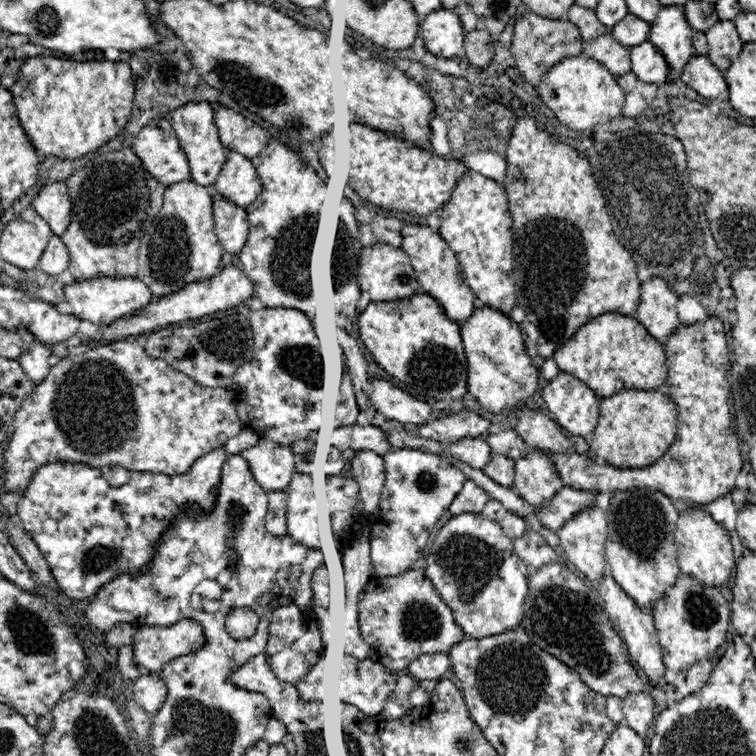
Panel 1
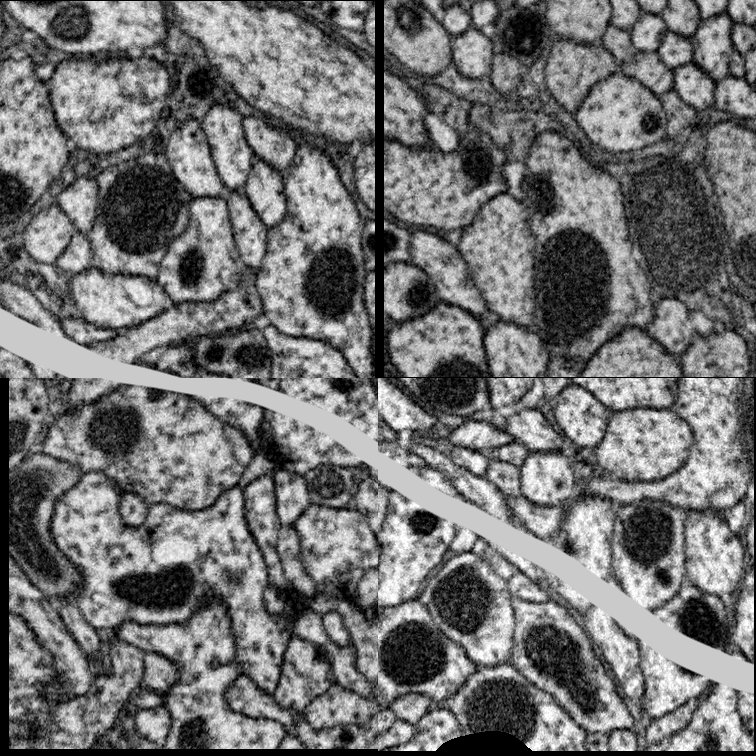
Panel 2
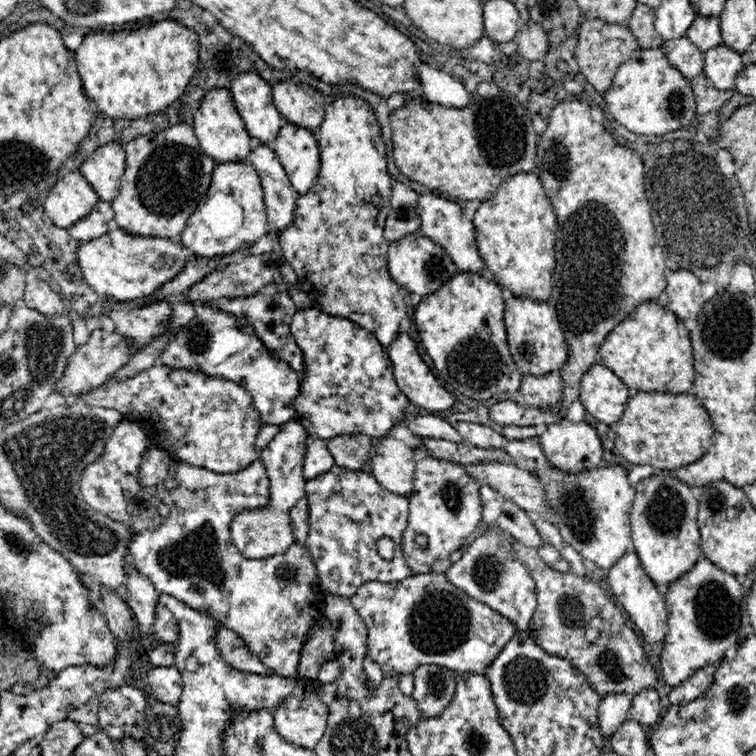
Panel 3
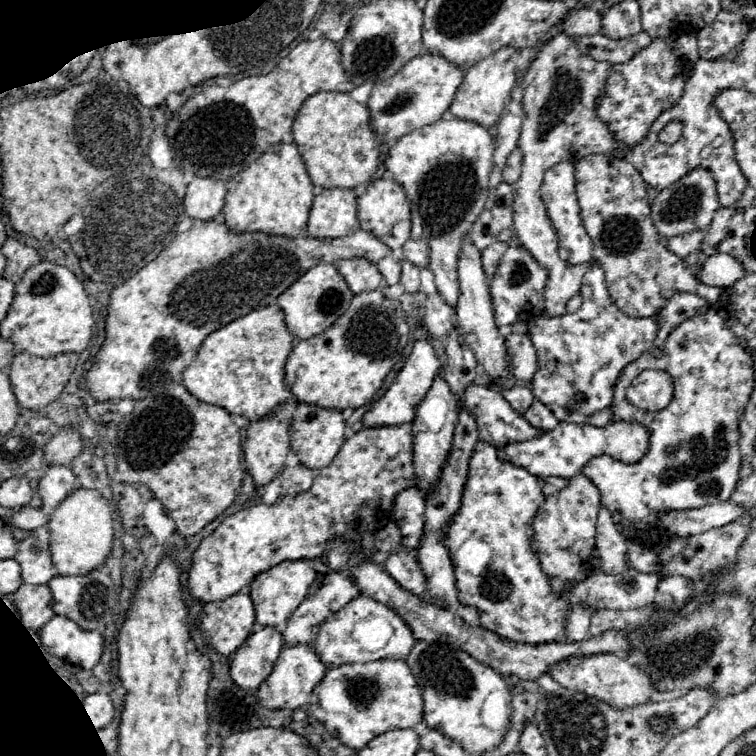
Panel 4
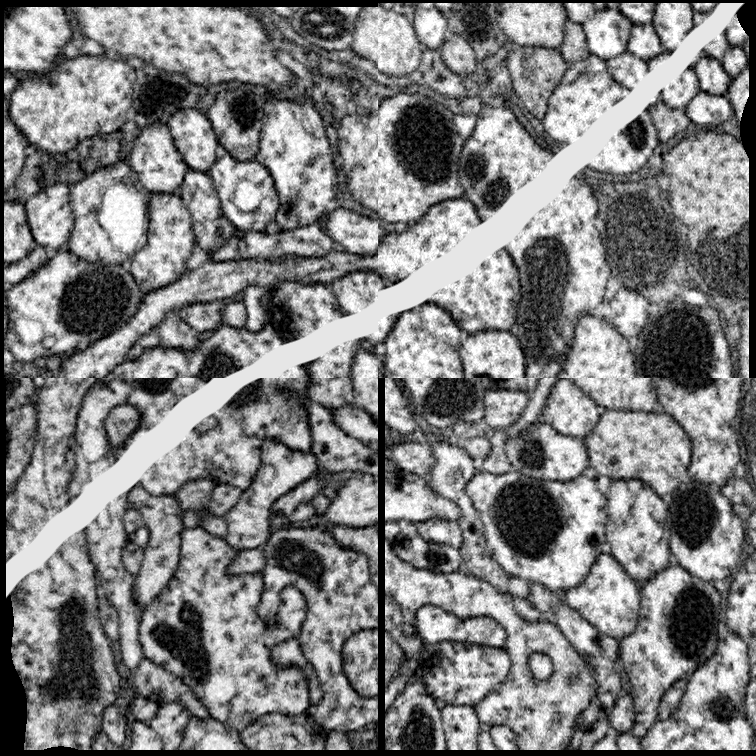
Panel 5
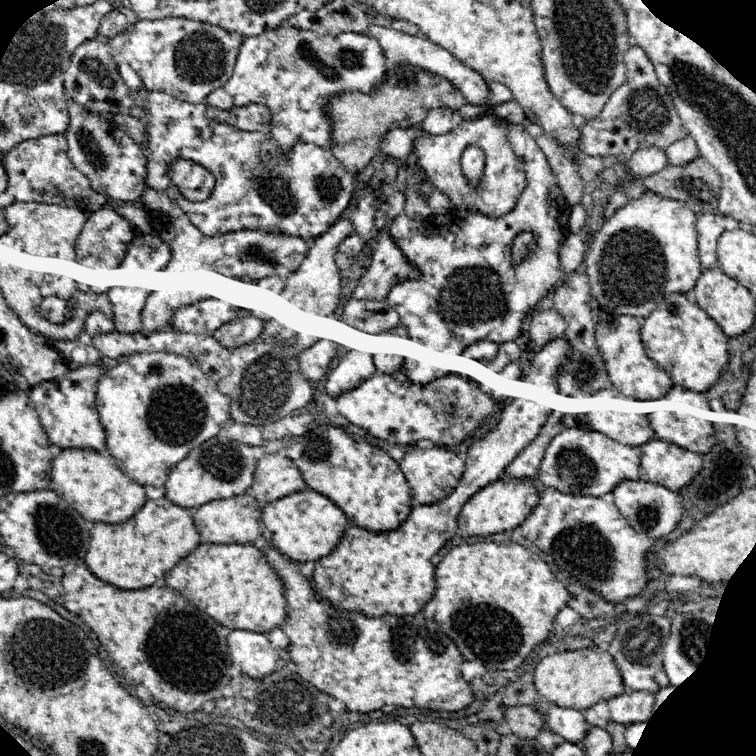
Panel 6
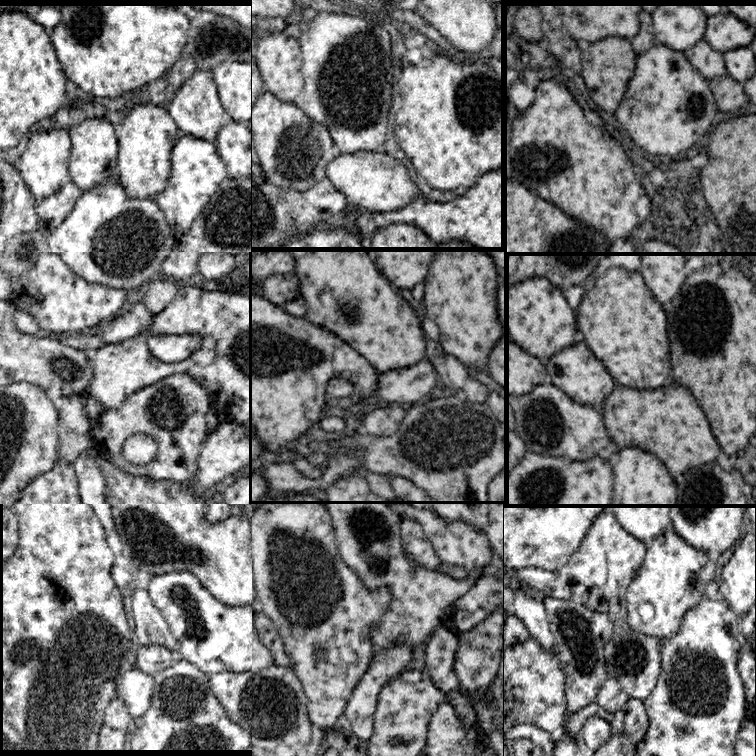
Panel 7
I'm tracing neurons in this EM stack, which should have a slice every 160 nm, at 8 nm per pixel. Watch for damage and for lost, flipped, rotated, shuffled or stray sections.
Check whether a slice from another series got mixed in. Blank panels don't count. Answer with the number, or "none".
none

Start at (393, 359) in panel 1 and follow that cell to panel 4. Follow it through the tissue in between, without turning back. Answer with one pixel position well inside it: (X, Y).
(340, 367)

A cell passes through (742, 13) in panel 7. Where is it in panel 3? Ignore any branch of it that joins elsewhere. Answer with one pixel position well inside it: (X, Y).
(740, 20)

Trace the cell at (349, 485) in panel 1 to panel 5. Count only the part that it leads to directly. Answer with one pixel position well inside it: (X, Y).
(341, 601)

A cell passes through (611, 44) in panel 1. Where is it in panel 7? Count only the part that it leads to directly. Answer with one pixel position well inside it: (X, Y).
(711, 64)

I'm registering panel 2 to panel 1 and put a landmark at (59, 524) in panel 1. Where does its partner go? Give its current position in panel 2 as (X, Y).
(76, 552)

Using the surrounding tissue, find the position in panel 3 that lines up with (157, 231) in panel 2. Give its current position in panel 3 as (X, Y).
(183, 204)

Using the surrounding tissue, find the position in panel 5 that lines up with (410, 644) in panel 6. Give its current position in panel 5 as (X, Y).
(491, 175)

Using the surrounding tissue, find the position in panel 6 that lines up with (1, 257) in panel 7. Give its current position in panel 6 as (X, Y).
(709, 172)

